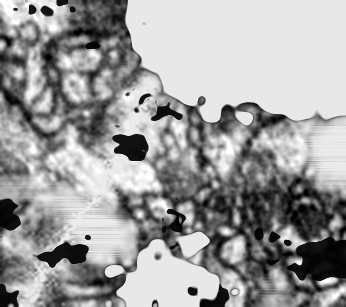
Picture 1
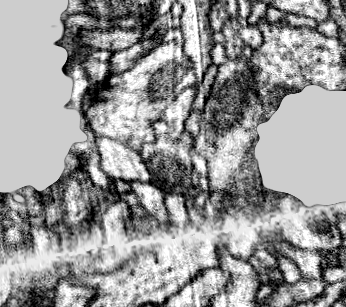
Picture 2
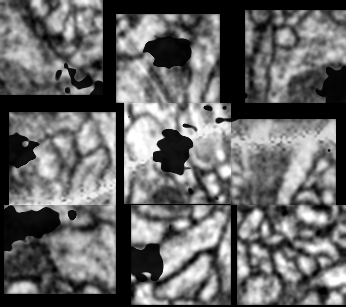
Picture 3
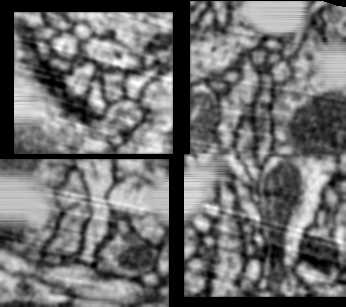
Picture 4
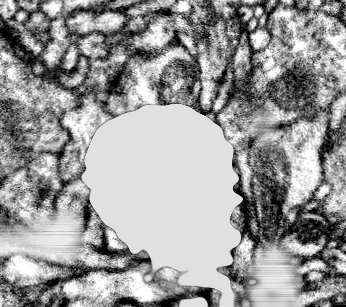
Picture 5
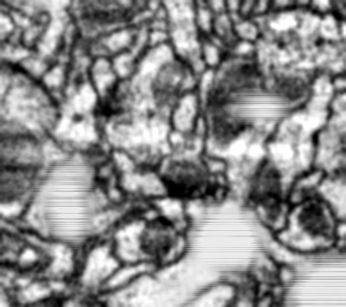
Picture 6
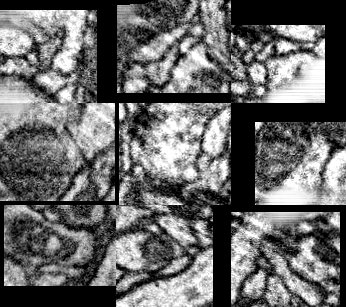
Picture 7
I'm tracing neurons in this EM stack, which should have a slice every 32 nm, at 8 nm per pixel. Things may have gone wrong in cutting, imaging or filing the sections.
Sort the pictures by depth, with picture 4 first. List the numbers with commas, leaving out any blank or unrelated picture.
4, 3, 5, 1, 2, 6, 7

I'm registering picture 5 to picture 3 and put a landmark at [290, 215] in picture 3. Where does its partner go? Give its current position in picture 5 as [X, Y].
[281, 245]

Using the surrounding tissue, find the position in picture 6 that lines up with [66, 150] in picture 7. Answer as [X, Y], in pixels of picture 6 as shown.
[40, 145]

